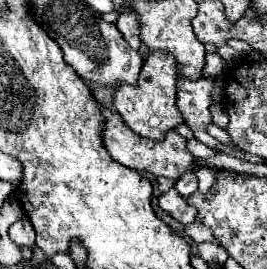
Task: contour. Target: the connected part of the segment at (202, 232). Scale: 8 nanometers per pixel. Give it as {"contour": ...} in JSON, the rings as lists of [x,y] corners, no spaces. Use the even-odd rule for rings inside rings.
{"contour":[[[194,221],[194,225],[184,227],[184,237],[192,239],[194,243],[202,243],[202,241],[212,241],[212,243],[218,243],[218,241],[216,241],[216,237],[212,235],[212,231],[210,231],[206,225],[198,223],[198,221]]]}

